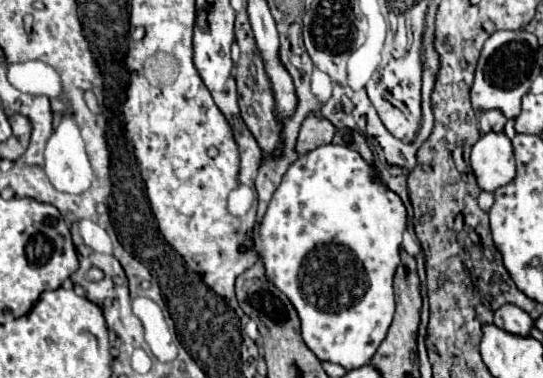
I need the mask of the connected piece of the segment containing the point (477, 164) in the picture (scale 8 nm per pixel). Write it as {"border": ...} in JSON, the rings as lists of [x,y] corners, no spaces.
{"border":[[[483,134],[471,150],[471,168],[477,186],[485,192],[509,184],[515,178],[515,156],[511,140],[505,134]]]}

